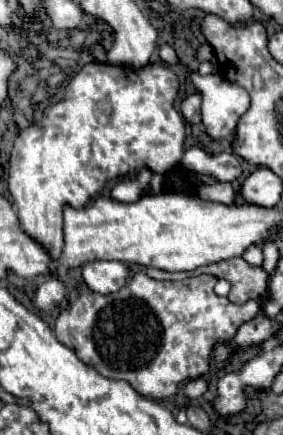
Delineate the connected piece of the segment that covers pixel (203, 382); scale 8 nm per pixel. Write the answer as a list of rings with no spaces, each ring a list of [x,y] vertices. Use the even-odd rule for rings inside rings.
[[[193,379],[193,381],[189,381],[187,385],[185,385],[185,395],[189,397],[189,399],[197,399],[197,397],[201,397],[205,391],[207,391],[207,387],[209,387],[209,381],[207,379]]]

